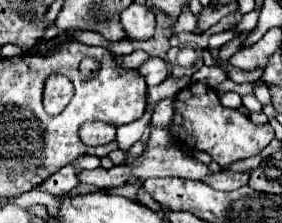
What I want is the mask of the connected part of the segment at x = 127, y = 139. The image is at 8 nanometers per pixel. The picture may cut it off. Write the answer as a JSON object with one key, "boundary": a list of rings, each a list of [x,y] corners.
{"boundary":[[[153,107],[145,113],[145,117],[143,117],[143,119],[133,121],[133,123],[129,123],[129,125],[121,127],[121,137],[117,139],[117,141],[119,141],[119,149],[121,149],[121,151],[127,151],[135,141],[139,141],[139,139],[141,139],[143,129],[145,129],[145,127],[149,125],[149,121],[151,121],[151,111],[153,111]]]}

